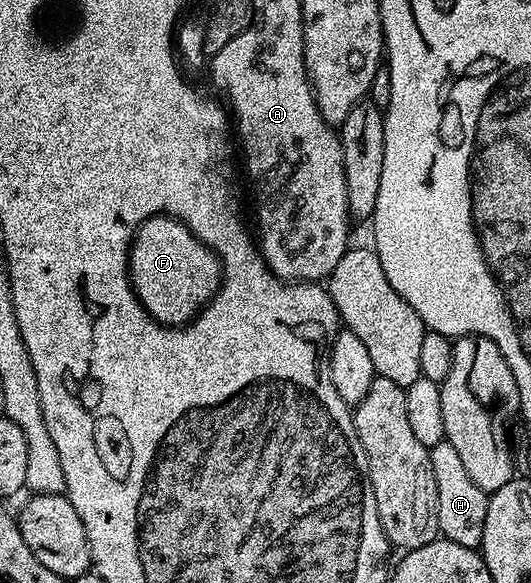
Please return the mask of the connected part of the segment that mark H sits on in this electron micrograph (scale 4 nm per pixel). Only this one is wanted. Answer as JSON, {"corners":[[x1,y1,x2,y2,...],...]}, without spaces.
{"corners":[[446,440,430,447,433,464,433,480,437,480,437,520,442,537,453,540,453,544,465,544,465,548,479,548,483,545,485,512,488,494,469,477,459,453]]}

